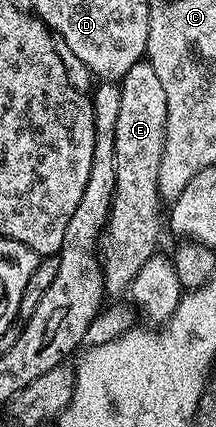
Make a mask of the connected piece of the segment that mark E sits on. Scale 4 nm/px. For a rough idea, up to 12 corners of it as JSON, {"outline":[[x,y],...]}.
{"outline":[[139,60],[118,81],[115,189],[97,256],[111,298],[159,240],[167,95]]}

